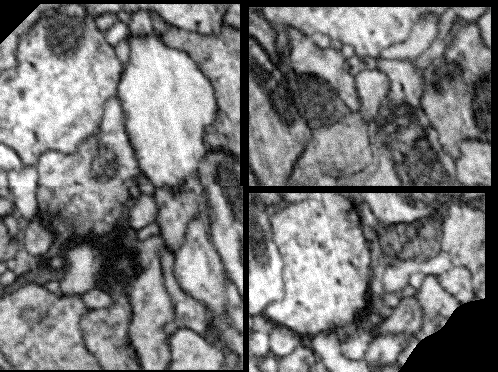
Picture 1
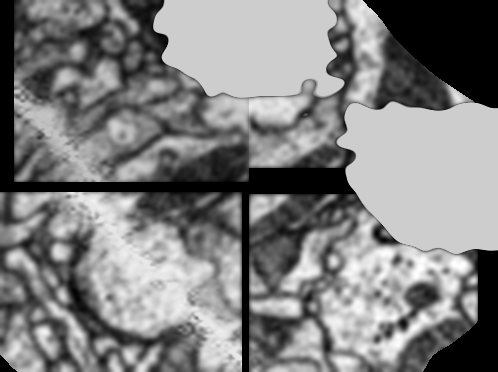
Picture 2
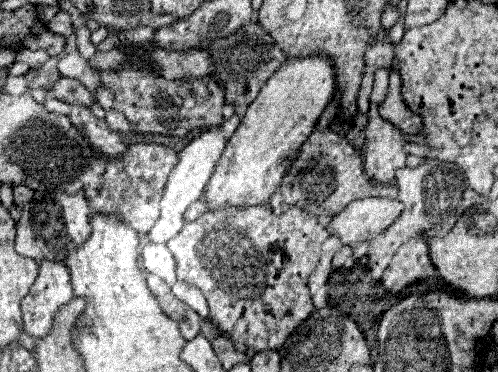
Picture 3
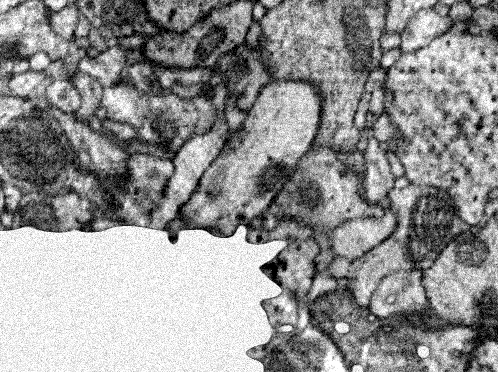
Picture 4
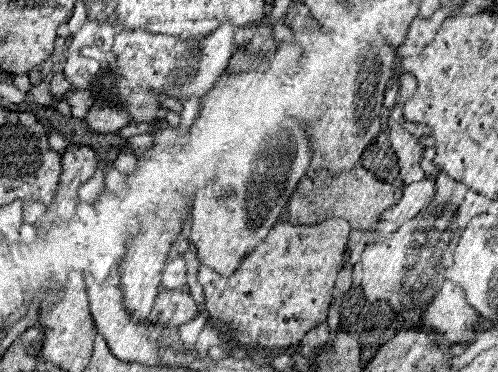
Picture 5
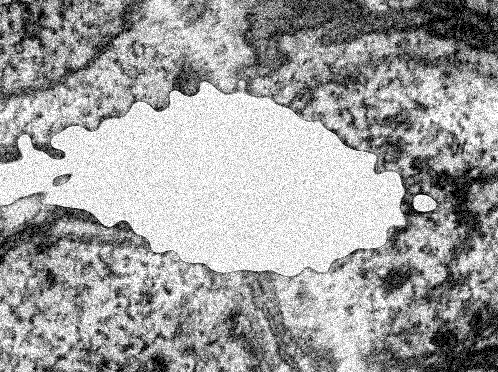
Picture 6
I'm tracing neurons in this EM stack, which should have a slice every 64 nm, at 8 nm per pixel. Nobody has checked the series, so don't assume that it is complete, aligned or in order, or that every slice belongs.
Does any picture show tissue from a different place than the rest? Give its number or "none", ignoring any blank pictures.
6

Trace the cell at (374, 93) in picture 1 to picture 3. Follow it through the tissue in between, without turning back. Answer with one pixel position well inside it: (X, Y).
(364, 220)

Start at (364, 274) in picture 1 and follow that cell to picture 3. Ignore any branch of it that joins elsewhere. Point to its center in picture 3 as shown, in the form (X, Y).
(254, 266)

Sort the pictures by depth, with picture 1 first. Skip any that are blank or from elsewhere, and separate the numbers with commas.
1, 2, 5, 4, 3

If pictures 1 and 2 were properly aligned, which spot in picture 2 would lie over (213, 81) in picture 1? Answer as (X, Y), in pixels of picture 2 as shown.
(287, 133)

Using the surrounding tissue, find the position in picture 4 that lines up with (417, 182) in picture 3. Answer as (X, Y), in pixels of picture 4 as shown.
(407, 201)

